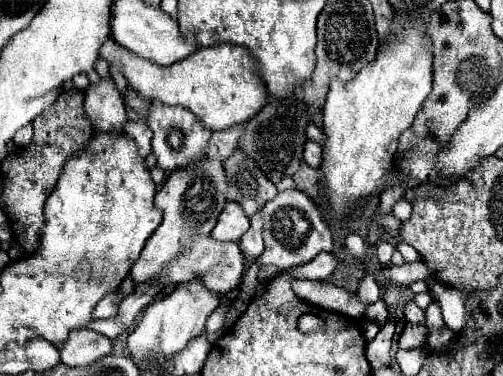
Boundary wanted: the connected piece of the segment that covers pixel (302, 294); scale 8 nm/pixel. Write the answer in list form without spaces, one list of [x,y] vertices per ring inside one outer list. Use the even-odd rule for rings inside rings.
[[[291,280],[293,292],[307,304],[315,304],[327,312],[343,314],[349,318],[361,318],[367,304],[361,302],[355,294],[333,286],[329,282],[309,282],[309,280]]]

